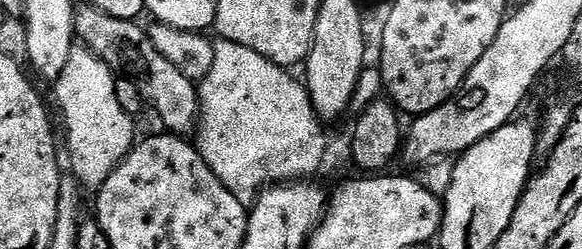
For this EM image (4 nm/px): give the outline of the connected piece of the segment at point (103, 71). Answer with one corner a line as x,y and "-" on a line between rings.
76,46
68,54
64,70
53,81
54,96
66,123
66,144
70,147
70,168
86,188
101,188
108,174
125,159
135,143
135,121
116,102
115,69
85,46

